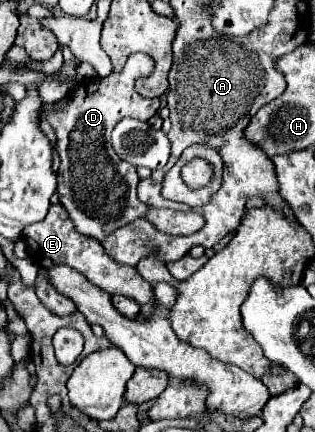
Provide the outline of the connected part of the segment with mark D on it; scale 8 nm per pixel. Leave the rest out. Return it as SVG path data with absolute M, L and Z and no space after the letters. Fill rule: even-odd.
M134 53L120 73L112 73L106 79L94 77L92 81L80 83L66 101L64 109L54 111L52 105L44 105L42 113L56 133L56 151L60 155L58 169L58 195L60 203L66 207L76 229L88 237L104 239L114 229L128 225L134 219L146 217L156 229L170 235L188 235L204 225L204 217L198 213L176 213L176 211L156 211L144 205L136 197L138 173L136 165L122 161L112 149L110 133L114 125L124 117L136 117L148 121L158 113L158 99L144 99L136 95L134 81L144 73L152 73L154 61L144 53Z

